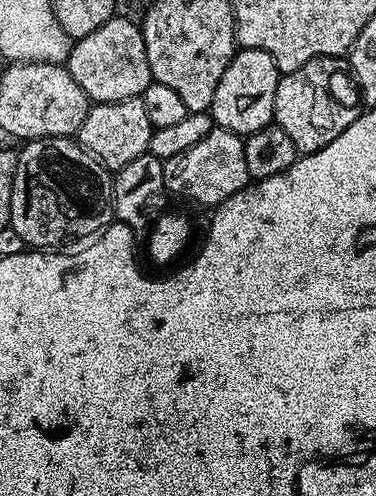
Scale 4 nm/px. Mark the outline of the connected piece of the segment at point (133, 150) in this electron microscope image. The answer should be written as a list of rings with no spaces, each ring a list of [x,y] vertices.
[[[140,98],[127,99],[113,103],[92,103],[86,113],[86,121],[82,121],[74,139],[109,172],[115,173],[130,165],[130,161],[149,154],[153,130],[150,117],[146,117],[146,105],[142,105]]]

